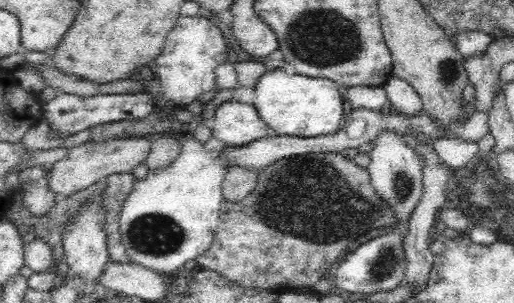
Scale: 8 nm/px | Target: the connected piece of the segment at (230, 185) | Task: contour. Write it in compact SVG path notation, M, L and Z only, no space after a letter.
M232 166L221 184L224 203L240 203L255 188L258 172Z

